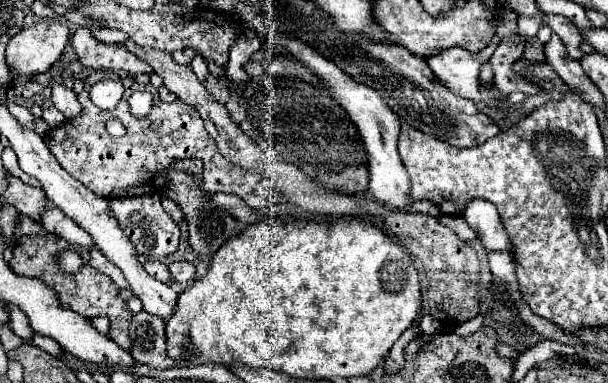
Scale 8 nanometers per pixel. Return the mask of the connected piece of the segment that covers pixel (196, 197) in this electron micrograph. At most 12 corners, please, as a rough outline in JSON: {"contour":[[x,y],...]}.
{"contour":[[202,161],[166,169],[162,197],[182,209],[188,243],[202,259],[196,277],[230,237],[238,219],[202,189]]}

